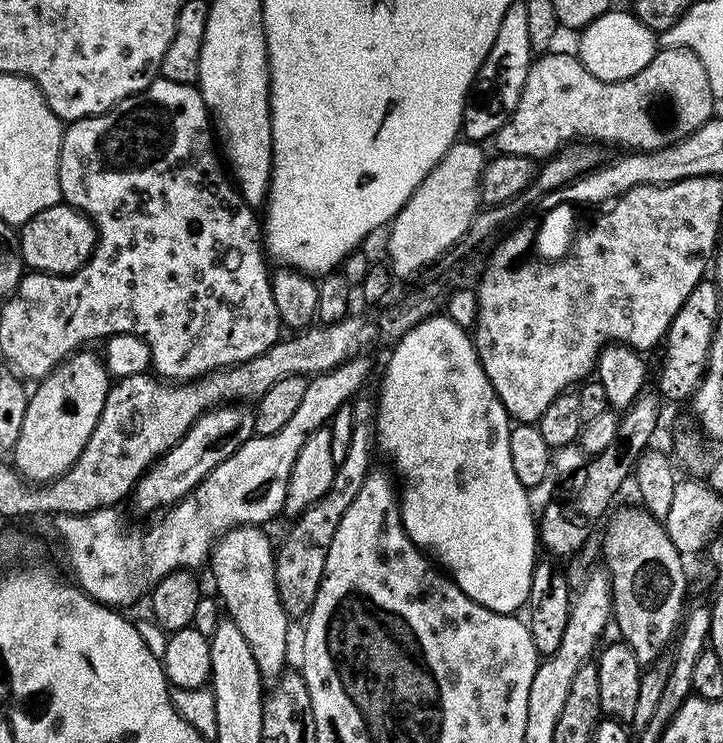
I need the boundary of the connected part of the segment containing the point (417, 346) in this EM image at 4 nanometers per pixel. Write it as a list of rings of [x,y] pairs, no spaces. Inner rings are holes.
[[[433,314],[428,317],[428,319],[423,320],[421,324],[415,324],[415,326],[407,332],[402,339],[395,341],[392,353],[388,356],[388,365],[384,368],[384,377],[380,380],[380,396],[378,395],[378,399],[376,400],[376,445],[377,449],[380,449],[388,455],[388,460],[390,463],[396,467],[395,475],[405,480],[408,485],[403,489],[402,487],[398,492],[398,499],[400,502],[400,517],[402,518],[402,522],[404,523],[404,529],[406,530],[406,534],[416,543],[417,548],[420,549],[421,552],[427,554],[441,569],[446,570],[447,575],[451,580],[455,582],[455,584],[461,588],[465,594],[470,597],[474,602],[478,602],[482,606],[486,606],[490,610],[494,610],[495,612],[506,612],[509,614],[519,613],[521,609],[525,607],[528,603],[528,595],[530,594],[530,582],[532,581],[532,572],[536,568],[536,562],[538,559],[538,553],[536,553],[536,548],[538,549],[538,524],[534,519],[534,512],[532,516],[532,504],[528,501],[528,496],[530,496],[529,489],[526,489],[522,486],[522,482],[518,482],[517,475],[514,474],[514,465],[513,459],[510,458],[510,434],[512,433],[512,429],[510,427],[510,417],[508,411],[502,406],[502,402],[498,398],[498,394],[494,394],[494,386],[490,386],[490,378],[486,378],[486,370],[482,366],[482,362],[478,358],[478,354],[476,353],[476,345],[472,343],[472,338],[469,332],[469,329],[463,328],[458,325],[457,322],[454,322],[450,319],[450,317],[446,314]]]

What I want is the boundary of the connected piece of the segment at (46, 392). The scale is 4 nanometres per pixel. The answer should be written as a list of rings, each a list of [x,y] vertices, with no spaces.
[[[77,350],[62,361],[50,375],[35,385],[35,390],[28,397],[26,414],[22,421],[21,436],[15,447],[11,449],[11,459],[14,467],[25,480],[29,482],[47,482],[57,480],[63,472],[82,454],[83,447],[98,425],[99,416],[102,414],[104,403],[110,387],[110,377],[104,367],[104,361],[99,355],[92,352]]]

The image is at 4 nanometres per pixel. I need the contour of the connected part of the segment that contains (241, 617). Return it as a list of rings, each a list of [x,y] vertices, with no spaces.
[[[260,526],[231,528],[216,541],[210,553],[212,576],[220,591],[227,619],[242,630],[242,638],[250,642],[250,654],[258,662],[258,670],[265,681],[272,682],[285,671],[288,660],[288,623],[290,617],[285,612],[278,586],[276,585],[276,548],[274,540],[264,533]]]

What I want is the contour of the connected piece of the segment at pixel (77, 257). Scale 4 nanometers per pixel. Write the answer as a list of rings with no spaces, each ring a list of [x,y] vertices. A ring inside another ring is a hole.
[[[61,202],[34,214],[34,218],[22,225],[18,235],[25,269],[48,272],[51,276],[69,276],[92,257],[98,233],[84,213]]]

